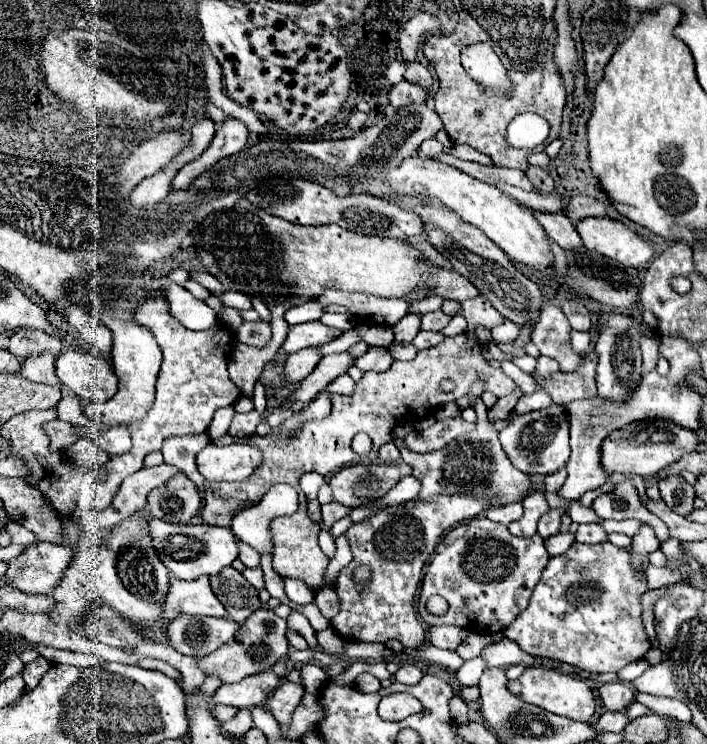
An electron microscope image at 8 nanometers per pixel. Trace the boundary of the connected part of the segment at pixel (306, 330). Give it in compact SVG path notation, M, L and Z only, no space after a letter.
M317 320L295 324L289 328L287 342L281 346L281 350L285 354L291 354L291 352L299 352L303 348L317 348L317 346L323 346L323 344L331 342L333 338L337 338L345 332L347 330L333 330L331 326L325 326Z

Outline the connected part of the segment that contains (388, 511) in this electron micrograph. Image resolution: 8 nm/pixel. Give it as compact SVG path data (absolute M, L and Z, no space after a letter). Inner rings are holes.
M435 496L435 502L409 500L407 504L389 506L373 514L371 518L353 524L345 538L353 552L353 560L341 570L335 580L335 592L341 602L339 614L331 620L331 626L349 640L355 642L389 642L399 640L405 648L421 648L425 642L423 620L417 618L417 590L421 570L435 550L441 536L459 522L471 520L485 510L499 506L491 496ZM359 566L371 568L371 578L359 590L353 580L353 570Z

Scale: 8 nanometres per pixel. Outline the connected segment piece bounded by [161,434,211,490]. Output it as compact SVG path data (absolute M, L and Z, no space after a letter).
M183 436L183 438L169 438L165 440L161 452L165 456L165 462L177 466L197 488L205 490L207 480L197 472L195 456L199 454L201 446L207 446L211 440L209 436Z

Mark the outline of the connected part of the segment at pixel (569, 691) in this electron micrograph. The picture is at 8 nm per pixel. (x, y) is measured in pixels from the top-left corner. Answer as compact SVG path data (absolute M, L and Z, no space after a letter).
M529 666L521 678L509 680L507 686L513 694L521 696L521 700L535 704L547 712L557 714L557 716L565 716L565 718L571 718L577 722L589 722L595 714L597 704L595 704L595 696L591 692L591 688L583 680L555 672L555 670L547 670L541 666Z

